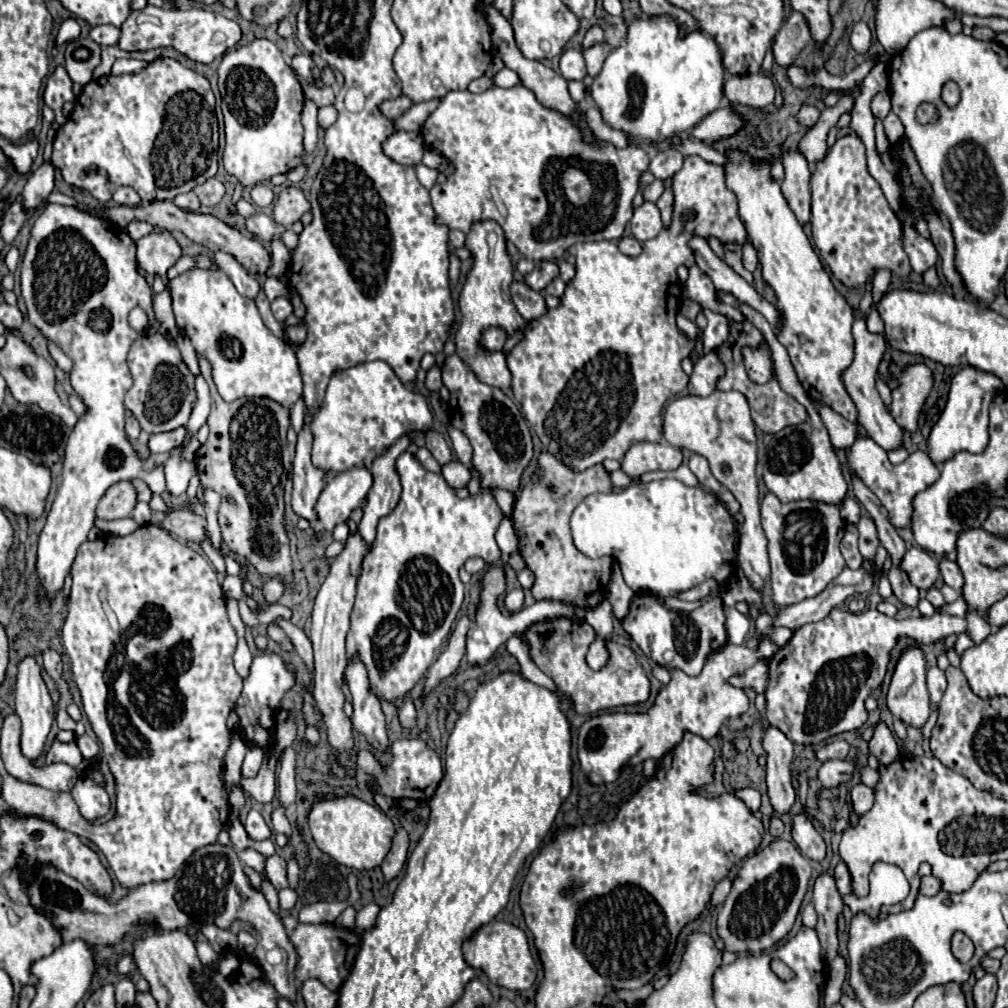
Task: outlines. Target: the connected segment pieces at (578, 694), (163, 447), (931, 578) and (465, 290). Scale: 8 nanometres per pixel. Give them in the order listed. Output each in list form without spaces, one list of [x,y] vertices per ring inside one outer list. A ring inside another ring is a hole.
[[[568,617],[546,619],[534,623],[524,631],[524,641],[530,651],[530,659],[554,679],[558,689],[572,699],[574,711],[578,715],[594,715],[598,711],[620,707],[620,705],[634,705],[642,703],[650,695],[650,681],[634,657],[634,651],[626,645],[618,645],[608,641],[608,663],[600,671],[592,671],[586,663],[586,651],[592,645],[596,633],[584,621],[574,621]]]
[[[178,427],[176,431],[168,431],[168,433],[156,433],[150,437],[148,447],[152,453],[168,453],[184,441],[186,433],[188,433],[186,427]]]
[[[912,547],[904,553],[904,559],[900,561],[900,569],[908,575],[910,583],[918,589],[930,589],[936,579],[940,577],[938,563],[928,551],[922,547]]]
[[[476,221],[472,223],[468,235],[466,235],[466,243],[464,247],[472,253],[472,267],[466,275],[464,287],[460,291],[460,313],[462,313],[462,323],[454,335],[456,341],[456,353],[460,355],[460,359],[464,363],[468,363],[468,367],[474,371],[476,379],[480,379],[486,385],[492,387],[500,387],[502,391],[506,391],[510,387],[512,375],[508,371],[506,365],[506,355],[502,351],[486,351],[480,347],[482,341],[482,333],[492,327],[492,325],[500,325],[506,327],[506,331],[512,335],[518,327],[524,325],[522,315],[516,311],[512,297],[510,297],[510,283],[514,281],[514,265],[510,261],[510,255],[506,251],[506,239],[504,239],[504,231],[496,221]],[[494,231],[498,233],[498,245],[494,249],[494,259],[488,259],[488,245],[486,245],[486,235]]]

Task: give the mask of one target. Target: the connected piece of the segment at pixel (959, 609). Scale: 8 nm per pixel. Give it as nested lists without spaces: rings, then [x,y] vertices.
[[[958,597],[954,603],[944,603],[942,607],[938,607],[936,611],[944,611],[946,615],[956,615],[956,617],[964,617],[968,607],[966,607],[966,601],[962,597]]]

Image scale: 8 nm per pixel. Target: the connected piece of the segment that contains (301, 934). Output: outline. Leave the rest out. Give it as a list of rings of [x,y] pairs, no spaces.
[[[322,923],[322,925],[298,925],[296,931],[290,935],[290,941],[296,947],[296,955],[298,955],[294,977],[298,981],[306,981],[306,979],[314,977],[314,979],[322,981],[330,991],[340,991],[342,983],[346,981],[346,977],[350,973],[354,957],[358,953],[360,937],[356,933],[344,931],[344,929],[334,931],[334,925]]]

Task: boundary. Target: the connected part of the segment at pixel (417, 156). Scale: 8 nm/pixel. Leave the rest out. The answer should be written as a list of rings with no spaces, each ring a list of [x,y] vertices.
[[[396,131],[384,141],[382,151],[400,165],[418,165],[424,153],[424,139],[420,133]]]

